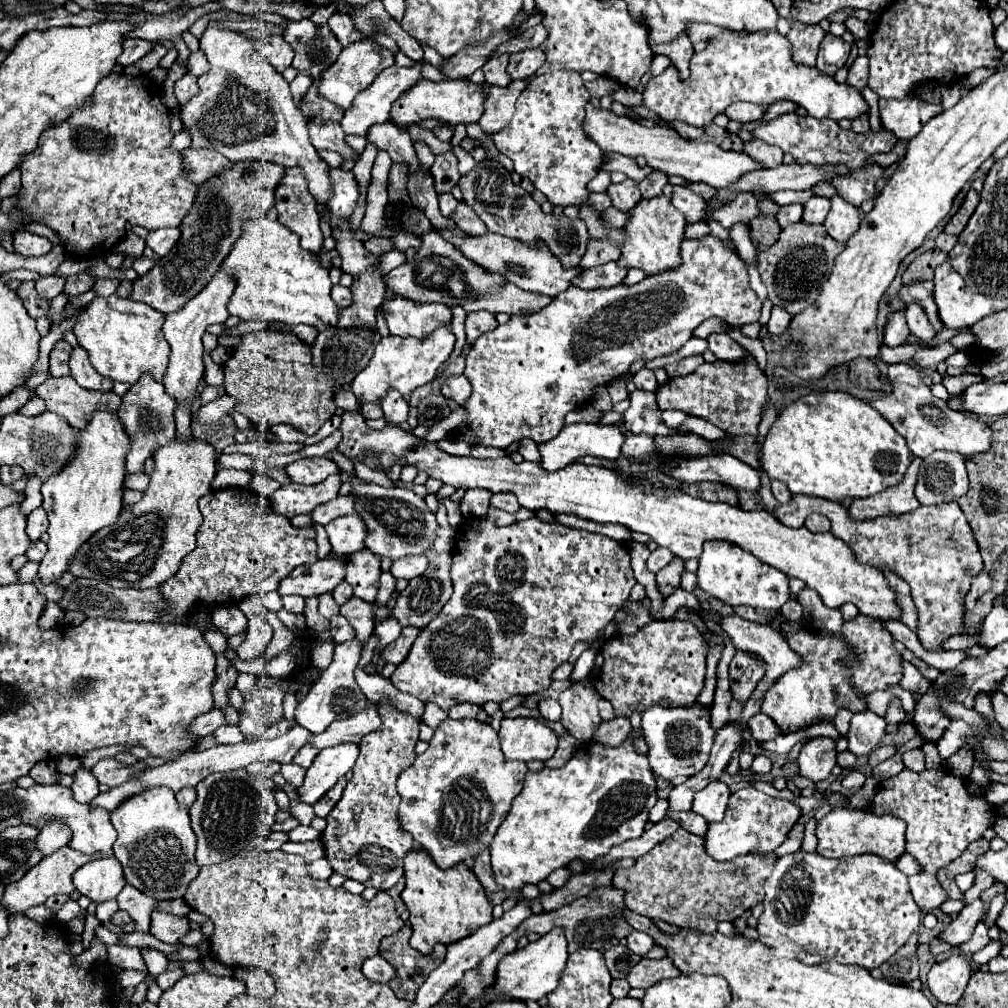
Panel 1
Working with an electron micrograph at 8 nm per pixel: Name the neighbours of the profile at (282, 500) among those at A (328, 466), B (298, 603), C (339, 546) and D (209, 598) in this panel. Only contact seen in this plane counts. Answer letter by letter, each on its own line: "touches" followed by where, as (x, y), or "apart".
A: touches (314, 483)
B: apart
C: apart
D: touches (276, 512)

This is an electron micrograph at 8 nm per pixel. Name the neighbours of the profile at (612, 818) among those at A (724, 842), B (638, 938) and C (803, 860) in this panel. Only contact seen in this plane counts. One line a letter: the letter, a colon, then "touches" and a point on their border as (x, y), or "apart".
A: apart
B: apart
C: apart

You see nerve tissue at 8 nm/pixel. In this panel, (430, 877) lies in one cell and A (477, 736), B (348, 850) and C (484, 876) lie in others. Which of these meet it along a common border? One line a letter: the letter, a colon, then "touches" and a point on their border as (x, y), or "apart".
A: touches (434, 861)
B: touches (403, 861)
C: touches (477, 879)

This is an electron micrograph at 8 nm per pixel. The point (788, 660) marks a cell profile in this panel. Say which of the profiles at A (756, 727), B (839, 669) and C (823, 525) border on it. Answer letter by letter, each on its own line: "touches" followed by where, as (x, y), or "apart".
A: touches (751, 716)
B: touches (785, 671)
C: apart

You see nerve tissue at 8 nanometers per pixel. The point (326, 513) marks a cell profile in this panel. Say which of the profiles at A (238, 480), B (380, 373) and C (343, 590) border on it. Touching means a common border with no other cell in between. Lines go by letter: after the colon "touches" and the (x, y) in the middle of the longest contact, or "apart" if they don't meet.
A: apart
B: apart
C: apart

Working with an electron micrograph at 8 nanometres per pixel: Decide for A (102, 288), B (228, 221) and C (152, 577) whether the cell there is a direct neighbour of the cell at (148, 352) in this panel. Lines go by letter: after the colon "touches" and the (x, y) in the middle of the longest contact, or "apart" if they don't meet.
A: touches (106, 296)
B: touches (147, 304)
C: apart

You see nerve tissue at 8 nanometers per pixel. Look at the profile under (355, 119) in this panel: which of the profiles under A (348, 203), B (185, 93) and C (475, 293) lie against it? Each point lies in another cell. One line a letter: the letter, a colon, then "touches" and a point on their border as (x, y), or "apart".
A: apart
B: apart
C: apart

